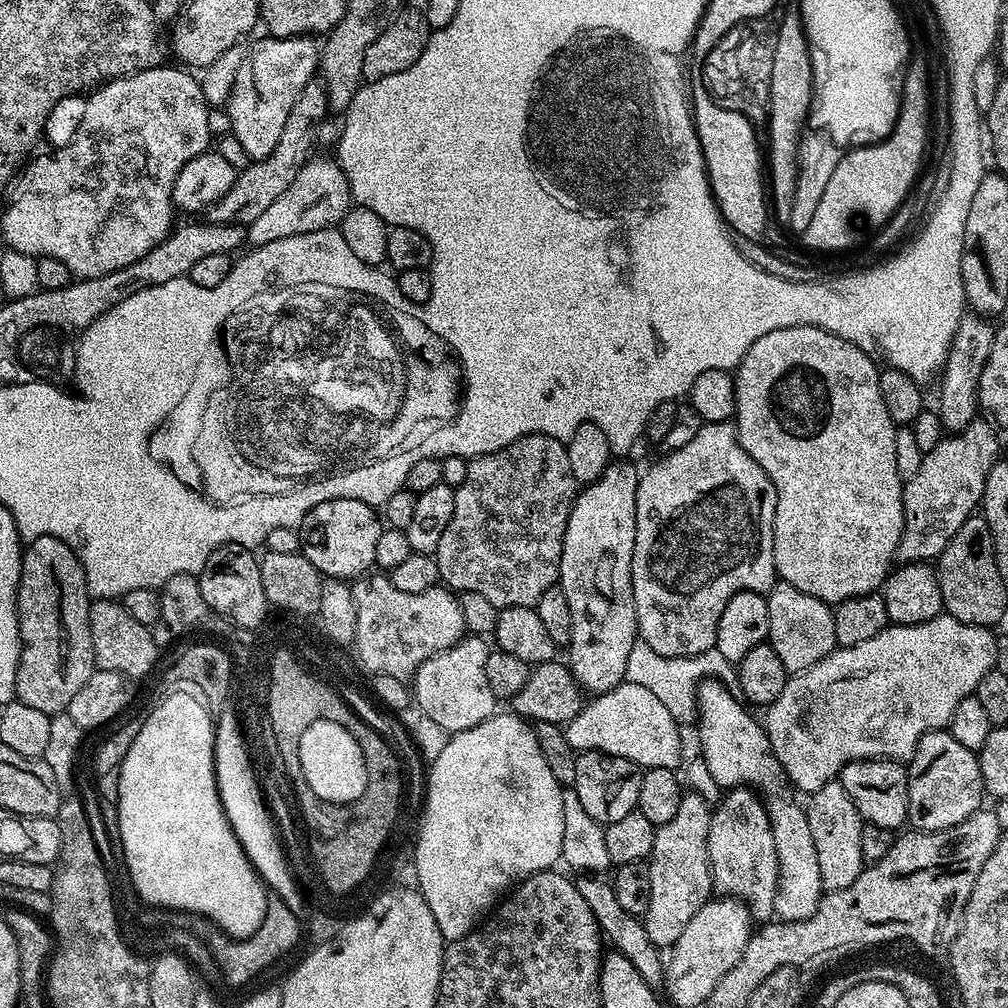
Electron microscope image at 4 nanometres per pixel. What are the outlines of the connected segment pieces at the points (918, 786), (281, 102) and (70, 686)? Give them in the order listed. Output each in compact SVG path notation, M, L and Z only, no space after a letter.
M927 732L918 742L908 770L908 818L907 823L917 832L941 832L950 826L958 826L958 822L966 822L970 814L981 811L983 800L986 800L980 758L977 753L966 750L957 742L951 732Z
M265 35L263 39L245 51L226 103L232 135L242 142L242 150L246 150L252 162L266 158L266 154L278 146L278 137L294 101L298 94L302 94L302 86L314 78L320 62L320 48L313 37L278 38Z
M43 536L27 541L22 558L22 570L20 571L20 589L16 595L16 613L18 614L18 630L22 642L20 673L16 679L16 699L22 701L26 706L34 706L34 710L42 710L42 714L50 717L63 713L70 706L70 702L74 702L74 694L78 694L78 690L82 690L82 686L86 686L86 682L92 677L93 672L97 671L94 646L90 642L90 597L86 574L82 562L78 562L74 550L70 550L70 546L66 542L53 536Z

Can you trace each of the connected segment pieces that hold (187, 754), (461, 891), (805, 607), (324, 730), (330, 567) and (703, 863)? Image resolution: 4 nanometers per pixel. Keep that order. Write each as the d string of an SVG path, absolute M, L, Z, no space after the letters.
M175 696L158 706L155 714L134 738L122 762L118 782L120 800L116 803L116 809L128 877L132 880L137 897L144 904L177 908L182 914L189 914L193 909L204 911L228 927L228 931L242 933L250 928L252 922L260 919L262 904L266 900L266 887L247 860L220 804L220 792L216 788L214 721L204 716L196 701Z
M500 710L490 718L478 722L478 726L474 726L470 730L462 730L449 735L442 754L438 754L438 758L431 761L430 767L427 769L426 799L422 804L422 819L418 824L418 831L422 834L422 839L419 840L419 880L422 882L421 888L425 895L424 903L426 906L430 906L430 914L434 914L434 922L438 922L438 930L444 936L445 941L461 940L463 936L467 936L497 907L501 897L513 886L519 884L521 880L557 867L558 861L561 859L560 851L562 850L563 793L564 788L558 782L558 778L554 778L550 766L546 766L546 758L542 756L542 746L536 737L535 727L525 720L523 716L518 716L511 710L505 710L505 712Z
M783 582L776 583L766 599L770 610L767 643L778 653L778 658L782 658L782 666L786 666L790 674L810 670L810 666L836 651L833 609L829 605Z
M320 720L308 724L298 742L298 758L303 783L310 786L317 800L352 806L366 788L366 758L362 758L362 746L358 746L354 734L342 730L338 722Z
M342 498L314 506L314 510L310 510L298 526L298 531L300 551L319 570L321 576L351 582L373 567L374 549L378 546L382 520L373 505Z
M689 791L678 802L678 810L670 822L656 829L652 855L647 861L650 870L650 906L644 911L642 921L646 934L660 950L671 949L682 938L682 930L690 918L713 895L712 875L708 865L707 830L713 809L697 792Z

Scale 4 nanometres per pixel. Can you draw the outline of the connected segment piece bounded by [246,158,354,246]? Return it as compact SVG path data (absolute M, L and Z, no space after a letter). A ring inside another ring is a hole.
M309 158L302 166L302 170L298 170L298 178L290 182L290 187L263 214L258 214L258 218L254 218L252 224L247 225L247 243L255 246L266 242L278 242L278 238L290 238L294 234L310 234L314 230L339 225L353 204L346 174L335 159Z

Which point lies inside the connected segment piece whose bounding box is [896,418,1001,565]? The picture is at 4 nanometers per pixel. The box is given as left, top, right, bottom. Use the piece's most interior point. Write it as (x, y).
(949, 487)

